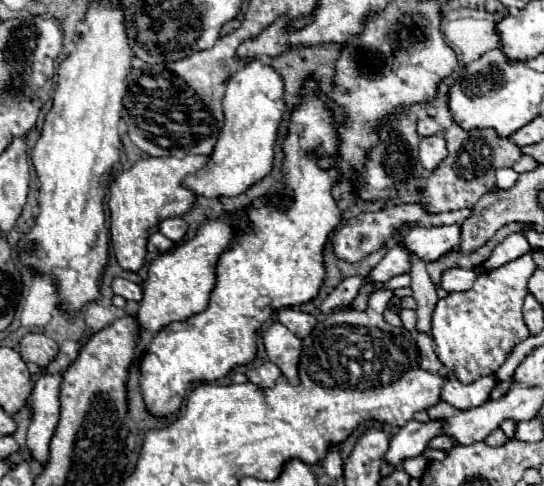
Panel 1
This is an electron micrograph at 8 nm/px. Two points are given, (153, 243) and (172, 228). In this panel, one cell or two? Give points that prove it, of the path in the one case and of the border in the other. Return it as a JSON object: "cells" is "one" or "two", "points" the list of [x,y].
{"cells":"two","points":[[159,230],[159,232],[162,233],[162,235],[165,235],[168,239],[170,239],[170,241],[173,241],[176,245]]}

